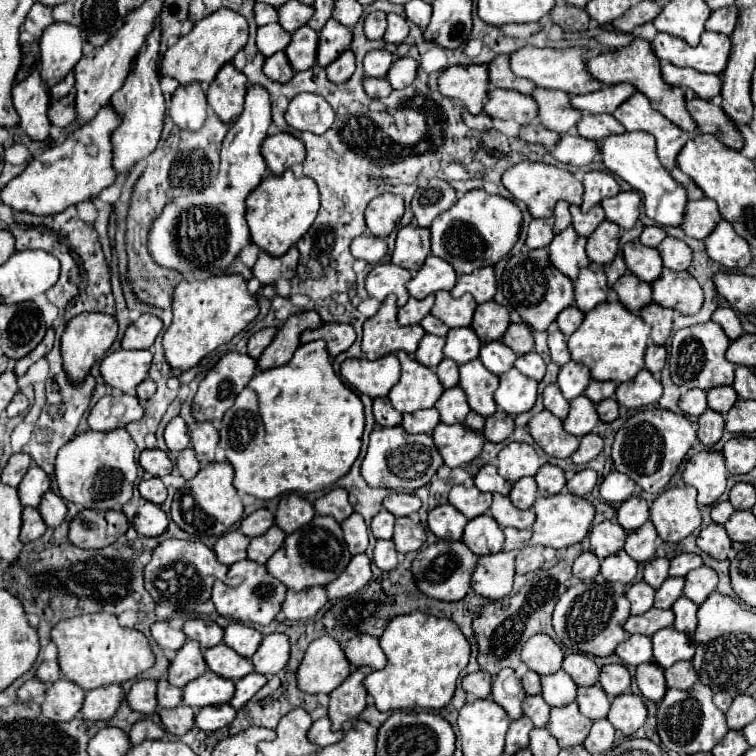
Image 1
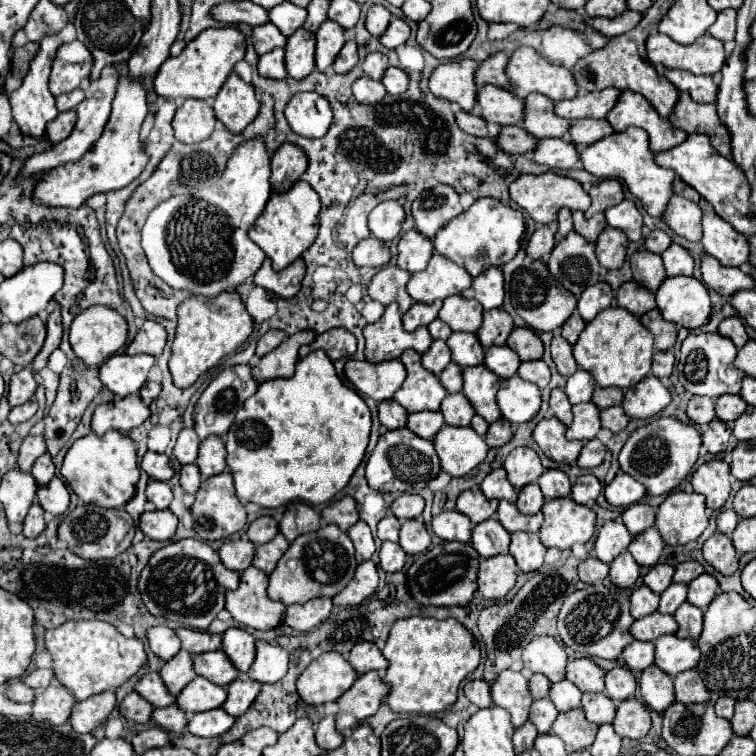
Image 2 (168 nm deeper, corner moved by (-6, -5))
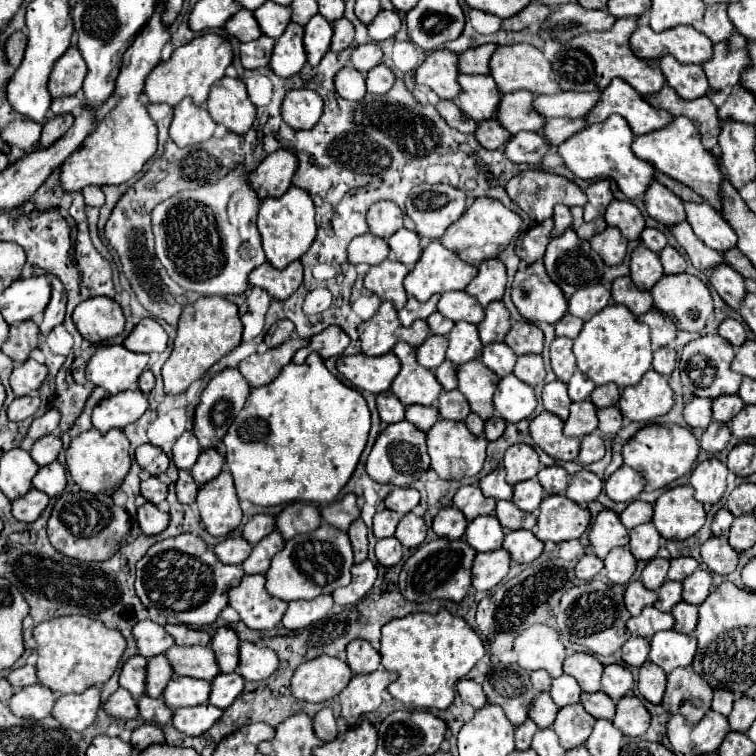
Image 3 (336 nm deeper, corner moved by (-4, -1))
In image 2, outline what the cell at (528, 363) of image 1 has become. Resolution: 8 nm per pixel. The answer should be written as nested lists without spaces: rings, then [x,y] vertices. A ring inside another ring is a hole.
[[[530,360],[530,362],[522,362],[518,368],[518,376],[536,384],[540,390],[548,386],[550,382],[550,368],[546,366],[544,360]]]

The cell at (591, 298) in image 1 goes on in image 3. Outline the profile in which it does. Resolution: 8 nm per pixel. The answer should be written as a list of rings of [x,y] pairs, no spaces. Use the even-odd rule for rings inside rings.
[[[602,284],[586,286],[586,288],[580,288],[578,292],[574,292],[574,296],[568,302],[570,302],[568,312],[572,316],[576,316],[576,318],[582,318],[586,322],[596,312],[600,312],[604,306],[608,306],[610,292]]]

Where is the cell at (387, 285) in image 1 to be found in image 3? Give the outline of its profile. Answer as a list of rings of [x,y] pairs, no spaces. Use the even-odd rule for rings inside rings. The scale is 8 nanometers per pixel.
[[[384,260],[380,264],[370,266],[364,286],[374,292],[380,300],[388,300],[394,304],[396,310],[400,310],[406,304],[406,292],[402,286],[404,276],[408,274],[408,268],[398,260]]]

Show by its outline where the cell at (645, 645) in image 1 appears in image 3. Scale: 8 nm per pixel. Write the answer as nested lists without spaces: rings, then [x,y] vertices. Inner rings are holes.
[[[632,636],[620,650],[620,658],[626,666],[642,666],[648,660],[648,652],[650,652],[650,644],[646,638],[638,638]]]

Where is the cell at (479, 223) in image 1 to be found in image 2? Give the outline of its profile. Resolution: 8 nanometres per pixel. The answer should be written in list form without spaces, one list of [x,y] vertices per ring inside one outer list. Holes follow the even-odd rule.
[[[478,198],[468,210],[464,210],[456,220],[450,220],[434,238],[434,248],[438,254],[454,260],[456,264],[464,266],[470,276],[478,276],[488,266],[502,268],[510,262],[522,244],[524,236],[524,216],[520,210],[502,204],[500,200],[492,198]]]

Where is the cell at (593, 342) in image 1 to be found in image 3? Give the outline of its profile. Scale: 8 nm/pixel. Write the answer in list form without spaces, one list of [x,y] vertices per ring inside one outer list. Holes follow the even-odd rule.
[[[610,304],[602,308],[598,316],[588,320],[578,338],[574,338],[574,356],[578,370],[598,386],[608,382],[614,382],[620,388],[638,384],[652,368],[650,328],[638,322],[636,316],[622,304]]]

